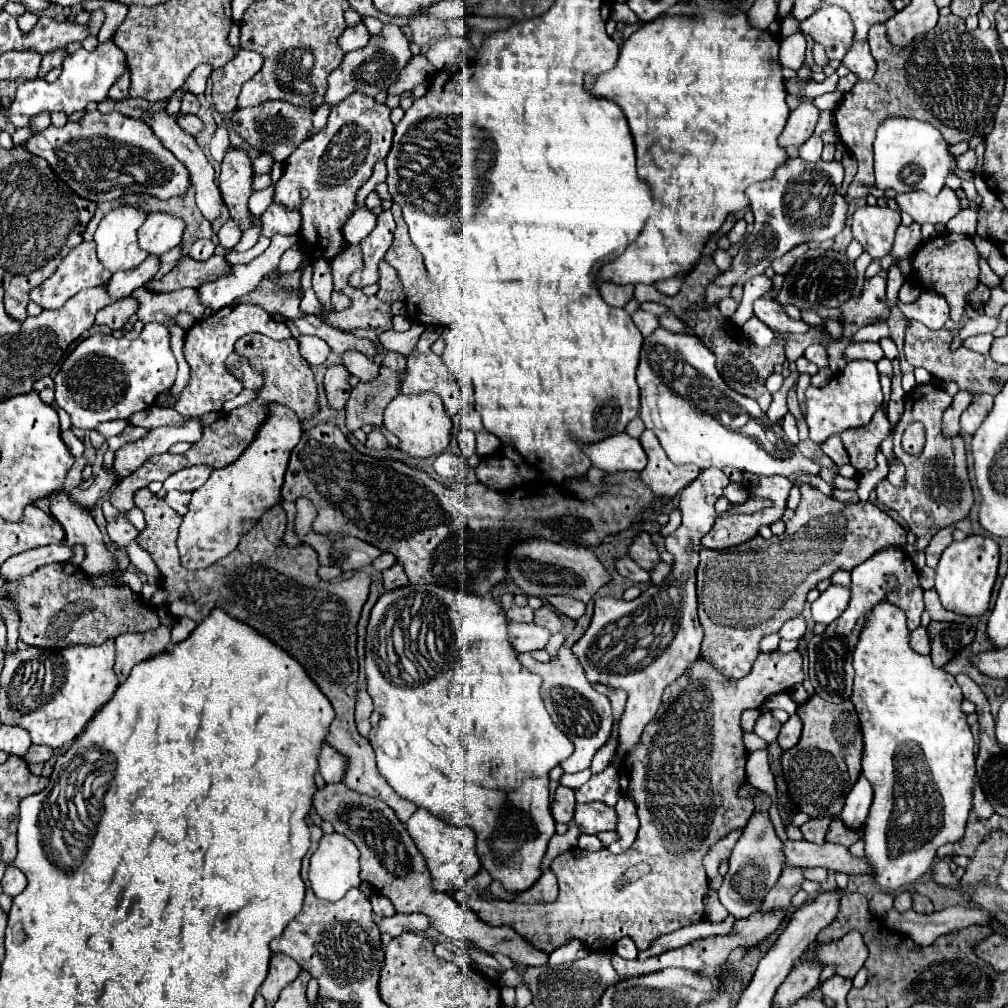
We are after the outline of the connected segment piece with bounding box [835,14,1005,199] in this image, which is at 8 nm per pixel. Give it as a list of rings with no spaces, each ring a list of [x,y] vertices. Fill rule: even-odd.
[[[941,16],[937,26],[929,30],[927,34],[917,36],[907,48],[895,48],[885,38],[885,26],[875,24],[869,30],[869,46],[871,56],[877,62],[877,72],[873,80],[869,82],[857,82],[841,100],[841,104],[835,110],[835,128],[847,150],[857,158],[859,170],[855,179],[849,185],[847,197],[850,199],[863,198],[868,195],[868,189],[875,186],[873,176],[873,138],[879,122],[887,116],[911,116],[917,120],[925,120],[939,128],[943,138],[949,144],[957,144],[961,140],[971,140],[973,136],[987,136],[993,128],[993,118],[999,108],[1003,86],[1005,86],[1005,68],[1003,68],[1003,56],[997,48],[997,30],[967,30],[965,20],[959,16]]]

